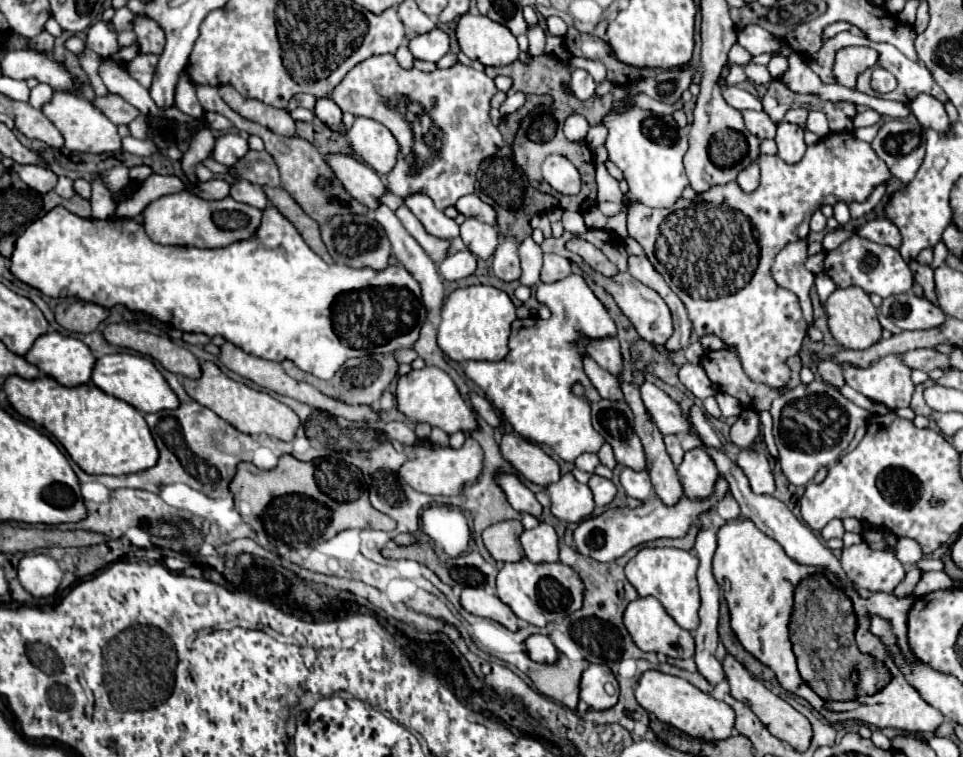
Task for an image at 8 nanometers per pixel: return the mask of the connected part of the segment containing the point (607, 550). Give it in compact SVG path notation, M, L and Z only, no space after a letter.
M720 475L716 485L714 485L714 493L706 499L690 499L686 495L680 497L680 501L676 505L664 505L656 495L652 495L644 505L630 509L630 507L614 507L614 509L606 509L602 515L598 517L590 517L578 523L578 527L572 531L572 539L574 539L574 549L580 555L586 555L598 563L608 563L608 561L616 561L618 557L622 557L626 551L630 551L636 545L660 539L660 537L684 537L690 529L690 525L710 507L714 507L720 499L726 497L726 493L730 493L730 485L728 481Z

